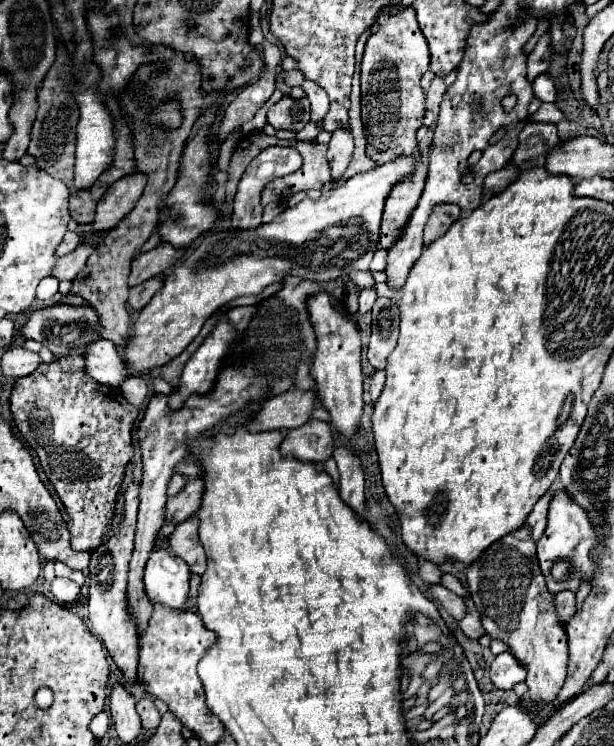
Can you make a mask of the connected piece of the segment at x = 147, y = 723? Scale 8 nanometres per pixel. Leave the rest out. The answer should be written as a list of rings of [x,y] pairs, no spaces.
[[[142,697],[138,703],[136,703],[136,711],[138,715],[142,717],[142,727],[144,729],[156,729],[160,725],[160,713],[154,705],[154,699],[152,697]]]

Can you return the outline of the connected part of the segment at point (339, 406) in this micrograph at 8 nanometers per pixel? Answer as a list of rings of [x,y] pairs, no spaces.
[[[316,293],[308,299],[308,315],[316,331],[318,349],[312,357],[310,373],[316,382],[322,407],[330,411],[332,425],[348,439],[354,437],[362,415],[362,371],[360,371],[360,329],[352,313],[336,311],[326,293]]]

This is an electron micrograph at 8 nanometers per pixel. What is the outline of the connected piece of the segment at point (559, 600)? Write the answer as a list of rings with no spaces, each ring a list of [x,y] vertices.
[[[562,591],[554,599],[556,599],[556,611],[558,611],[562,623],[566,623],[576,613],[576,593],[574,591]]]

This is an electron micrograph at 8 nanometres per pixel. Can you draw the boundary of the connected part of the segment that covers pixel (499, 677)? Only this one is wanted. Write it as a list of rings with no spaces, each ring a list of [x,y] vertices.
[[[504,651],[492,661],[490,679],[498,689],[506,691],[526,679],[526,667],[512,655],[512,651]]]

